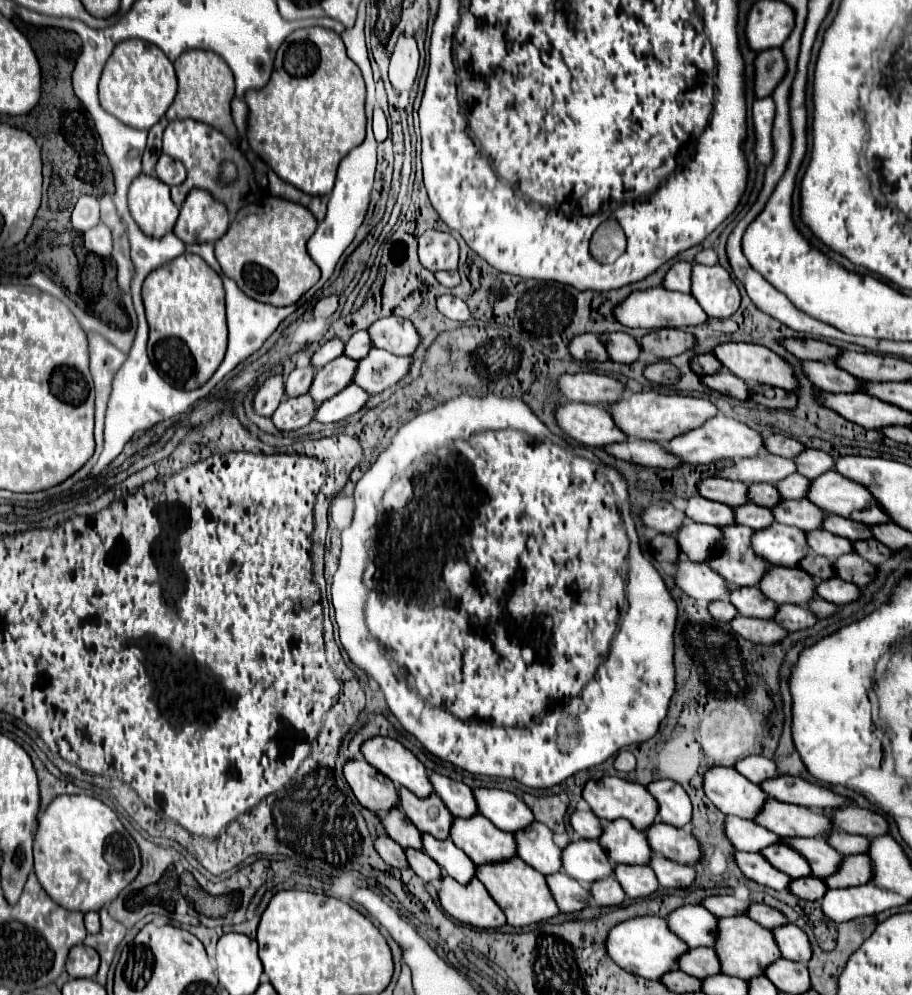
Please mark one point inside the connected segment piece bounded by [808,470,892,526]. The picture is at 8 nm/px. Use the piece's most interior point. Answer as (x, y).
(839, 495)

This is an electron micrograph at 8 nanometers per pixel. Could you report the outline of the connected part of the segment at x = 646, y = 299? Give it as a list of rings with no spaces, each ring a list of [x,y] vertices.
[[[652,288],[652,290],[642,290],[638,294],[630,294],[616,308],[616,320],[628,328],[664,328],[664,326],[686,328],[706,322],[708,314],[700,308],[698,300],[692,294],[670,292],[666,288]]]

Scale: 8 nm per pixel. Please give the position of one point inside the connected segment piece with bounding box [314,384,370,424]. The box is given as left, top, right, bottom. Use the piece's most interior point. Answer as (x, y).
(353, 398)

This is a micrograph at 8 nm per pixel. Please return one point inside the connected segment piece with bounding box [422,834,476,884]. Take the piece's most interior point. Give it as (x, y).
(456, 863)

